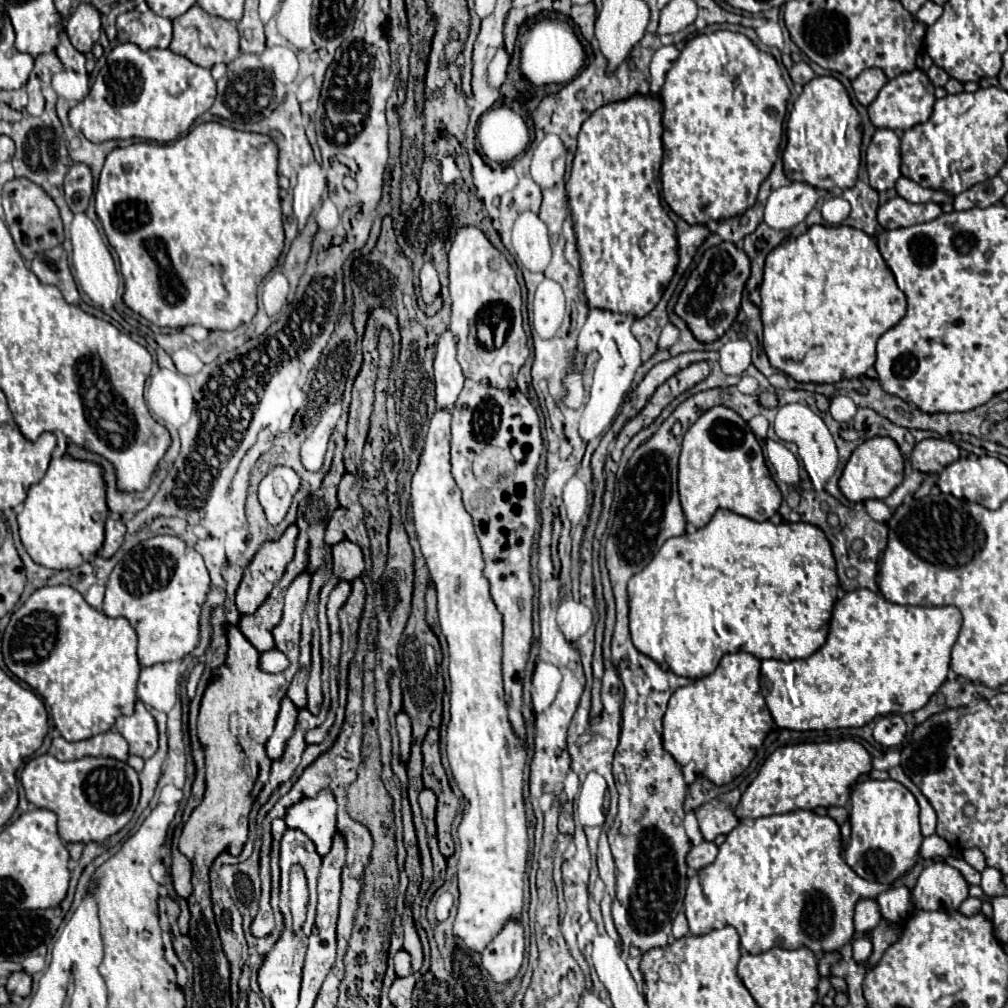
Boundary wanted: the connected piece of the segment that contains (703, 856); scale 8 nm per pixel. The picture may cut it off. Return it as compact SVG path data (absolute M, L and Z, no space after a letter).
M702 841L700 845L694 845L690 849L690 853L686 855L686 863L688 867L692 869L702 869L706 865L710 865L718 855L718 847L716 843L710 843L710 841Z

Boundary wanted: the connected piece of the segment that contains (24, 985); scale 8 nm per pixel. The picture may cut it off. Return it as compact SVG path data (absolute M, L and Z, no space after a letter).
M18 971L18 973L10 975L10 979L8 979L8 991L18 993L20 997L28 997L30 989L32 989L32 979L30 979L28 973Z

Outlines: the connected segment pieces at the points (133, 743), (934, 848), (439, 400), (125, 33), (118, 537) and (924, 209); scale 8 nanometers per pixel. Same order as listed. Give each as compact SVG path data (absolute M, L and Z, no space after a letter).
M136 703L136 711L130 717L118 717L114 723L114 731L118 731L130 745L130 755L138 755L142 759L150 759L158 749L158 729L150 711Z
M930 835L930 837L926 837L924 839L924 845L922 845L922 857L928 857L928 859L932 859L932 857L942 857L942 859L946 859L948 855L950 855L950 845L944 841L944 839L940 839L938 835Z
M446 331L436 347L434 359L434 385L436 385L436 409L452 411L456 397L464 385L462 369L456 361L456 337Z
M128 11L118 17L118 39L122 43L134 43L140 49L166 49L172 39L172 21L152 11Z
M110 517L106 521L106 541L104 547L100 549L100 555L104 559L110 559L120 549L120 545L124 543L124 533L126 533L126 525L120 519Z
M894 197L888 203L880 205L878 223L884 229L898 229L898 227L910 227L914 223L932 221L940 213L942 213L942 207L938 203L912 205L910 201L902 199L902 197Z

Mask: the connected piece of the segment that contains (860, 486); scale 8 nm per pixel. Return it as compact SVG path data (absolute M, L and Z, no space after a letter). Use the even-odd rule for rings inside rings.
M872 437L858 445L848 459L842 477L840 491L850 501L866 501L866 499L886 499L904 477L904 457L892 437Z

